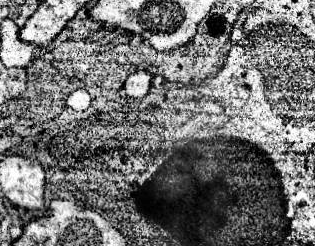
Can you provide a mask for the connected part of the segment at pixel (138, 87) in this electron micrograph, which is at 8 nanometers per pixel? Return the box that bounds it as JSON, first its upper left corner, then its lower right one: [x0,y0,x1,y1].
[124,70,152,98]

